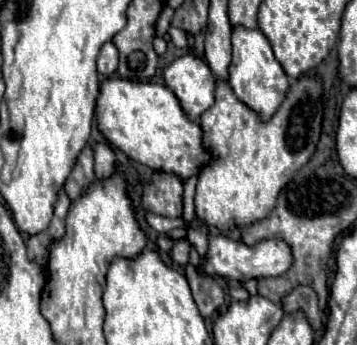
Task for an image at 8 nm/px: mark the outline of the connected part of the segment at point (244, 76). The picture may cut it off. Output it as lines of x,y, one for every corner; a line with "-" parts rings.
235,27
231,35
233,61
229,65
229,85
239,101
243,101
251,111
259,115
261,121
269,121
279,105
285,101
289,91
289,77
277,63
267,37
259,29

